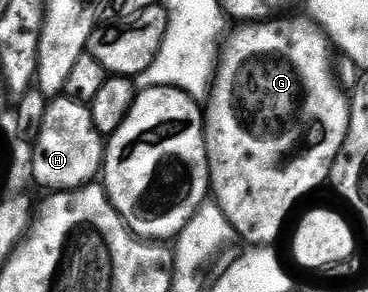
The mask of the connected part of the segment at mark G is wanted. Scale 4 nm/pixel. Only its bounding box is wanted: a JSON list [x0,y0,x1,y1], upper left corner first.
[203,16,350,247]

